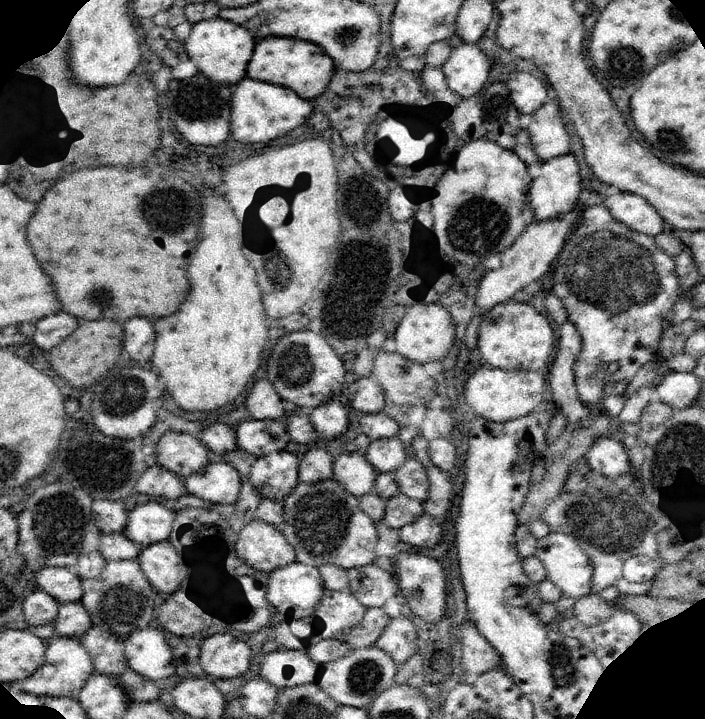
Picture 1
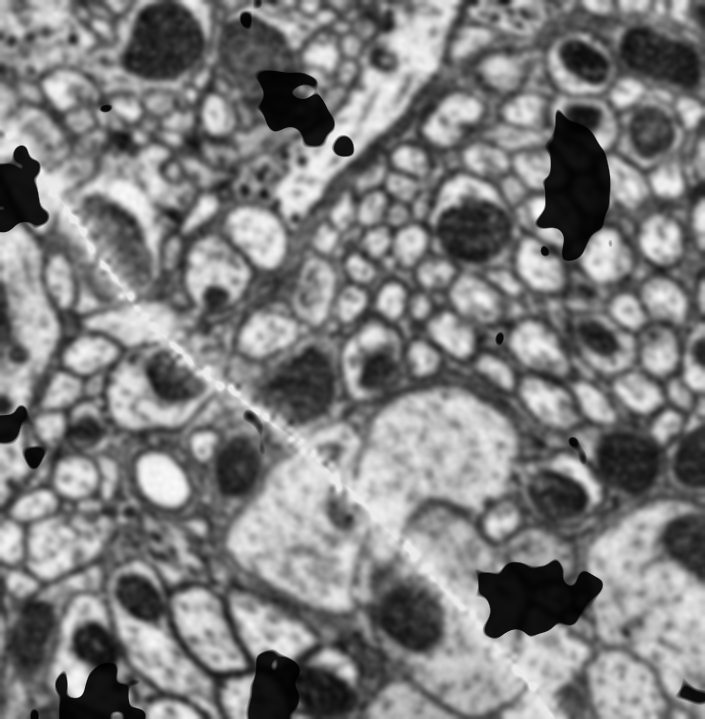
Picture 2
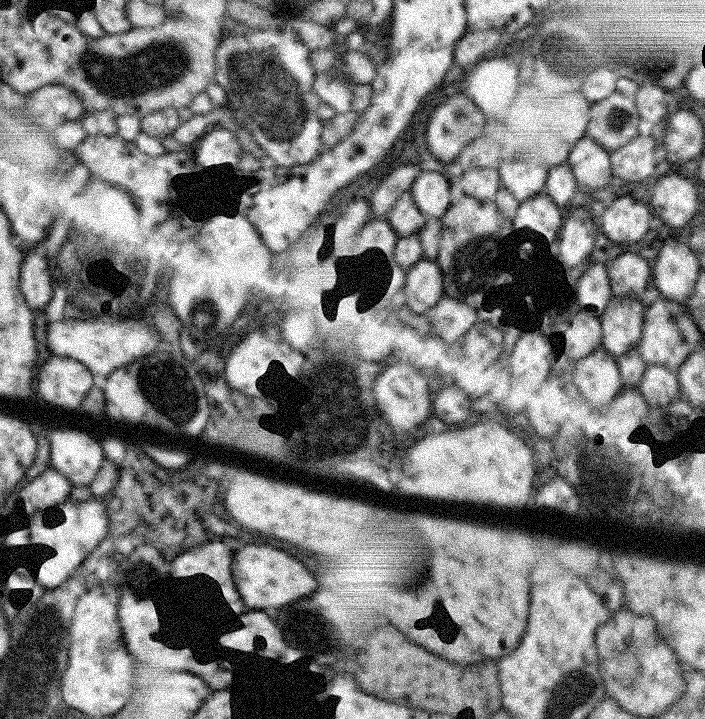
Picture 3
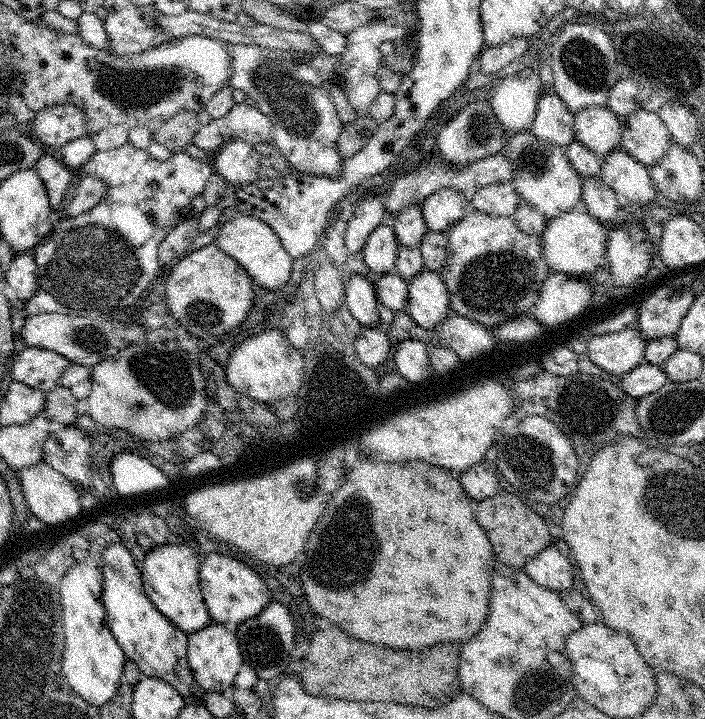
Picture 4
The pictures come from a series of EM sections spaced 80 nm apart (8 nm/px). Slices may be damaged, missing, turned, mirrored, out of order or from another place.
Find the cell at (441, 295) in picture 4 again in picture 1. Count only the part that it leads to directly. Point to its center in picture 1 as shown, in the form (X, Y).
(353, 474)

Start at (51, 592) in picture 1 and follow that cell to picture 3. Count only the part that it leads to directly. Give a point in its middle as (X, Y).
(696, 380)

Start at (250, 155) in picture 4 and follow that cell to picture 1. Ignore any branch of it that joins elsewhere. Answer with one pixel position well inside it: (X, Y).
(607, 457)

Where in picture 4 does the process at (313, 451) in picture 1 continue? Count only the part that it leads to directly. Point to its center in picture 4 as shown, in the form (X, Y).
(469, 341)

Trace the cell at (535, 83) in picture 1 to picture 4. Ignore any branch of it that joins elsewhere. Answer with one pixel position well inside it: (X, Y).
(21, 445)

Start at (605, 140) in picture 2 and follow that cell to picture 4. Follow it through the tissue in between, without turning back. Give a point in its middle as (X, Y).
(599, 128)

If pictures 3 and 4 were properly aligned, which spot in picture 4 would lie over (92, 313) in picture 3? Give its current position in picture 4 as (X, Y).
(77, 310)

